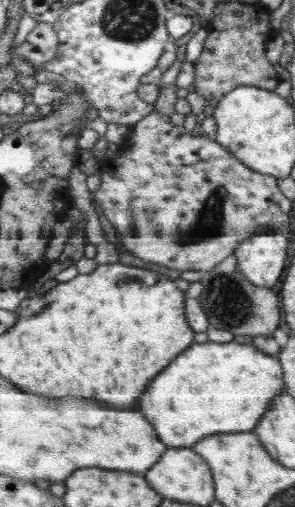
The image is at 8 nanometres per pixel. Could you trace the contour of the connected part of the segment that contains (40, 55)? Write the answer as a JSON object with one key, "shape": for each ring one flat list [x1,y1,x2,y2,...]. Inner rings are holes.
{"shape":[[39,23,28,36,28,40,18,46,16,57,24,57,35,68,53,62,58,56,61,39,52,23]]}

